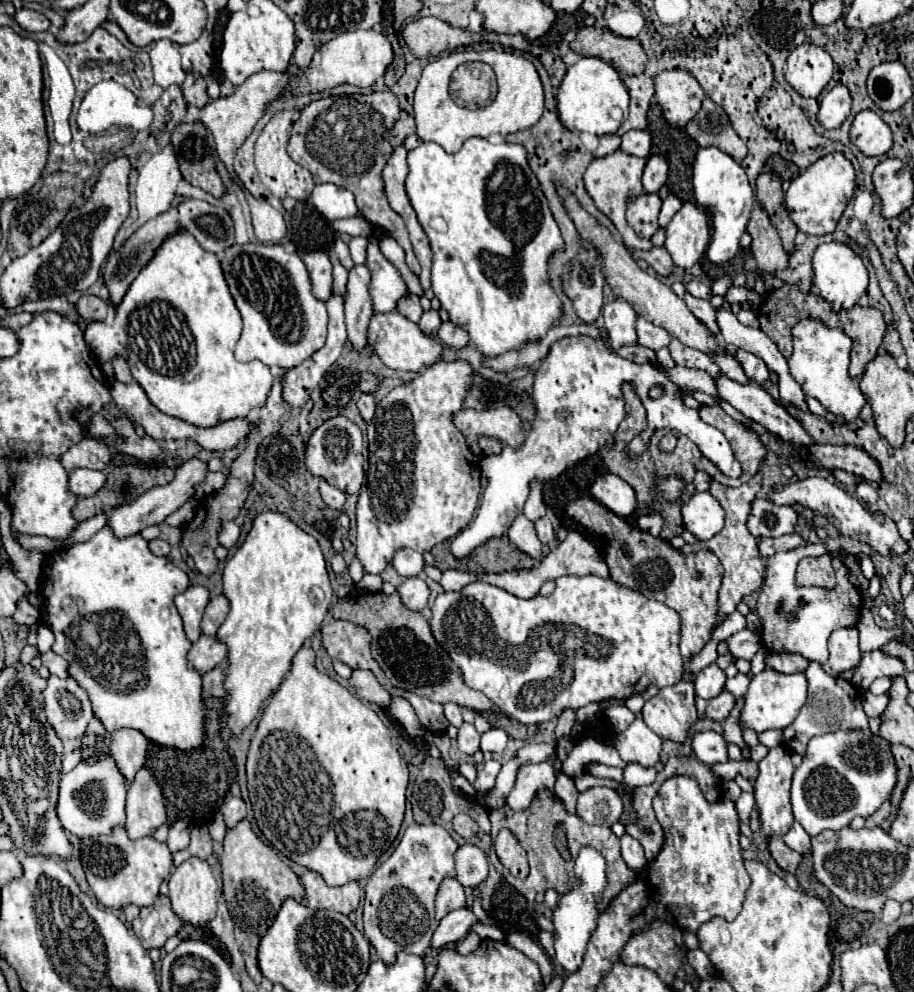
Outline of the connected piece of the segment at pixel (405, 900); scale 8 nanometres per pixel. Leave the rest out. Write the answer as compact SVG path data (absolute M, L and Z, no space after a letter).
M413 823L407 827L393 855L373 871L365 887L363 927L365 937L375 947L377 959L395 963L399 951L421 951L421 955L427 951L437 927L435 893L443 877L455 875L453 855L457 847L443 827Z

